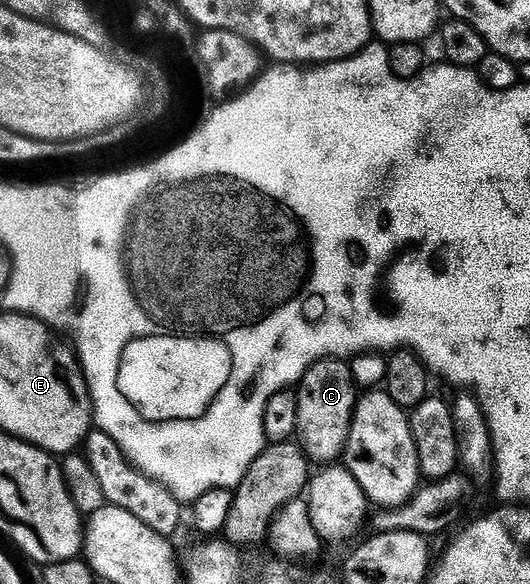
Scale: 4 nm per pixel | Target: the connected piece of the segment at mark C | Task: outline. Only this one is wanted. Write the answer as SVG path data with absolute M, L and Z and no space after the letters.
M340 358L320 360L300 379L295 389L297 426L295 435L305 456L316 466L332 466L344 455L352 417L356 415L358 389L352 377L352 365Z

